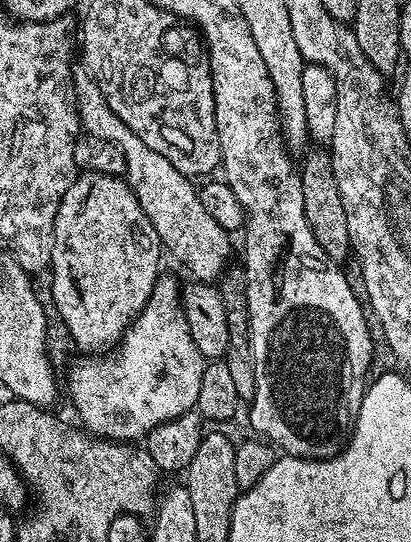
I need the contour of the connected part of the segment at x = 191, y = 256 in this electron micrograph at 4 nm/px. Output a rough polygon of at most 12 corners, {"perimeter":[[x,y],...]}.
{"perimeter":[[87,69],[75,71],[83,133],[124,157],[123,177],[161,247],[219,283],[232,242],[193,179],[138,140]]}

